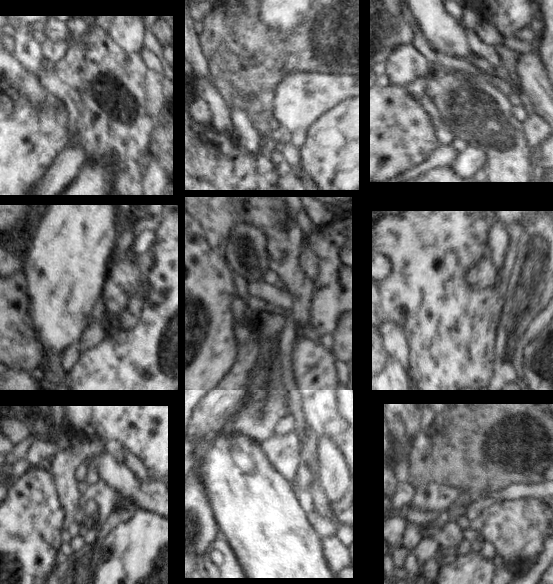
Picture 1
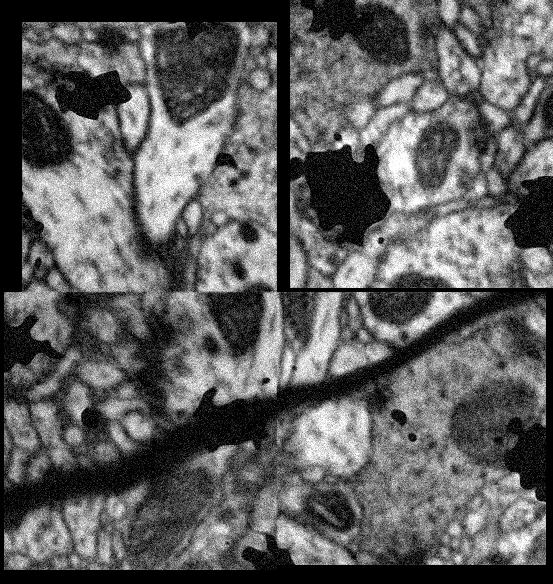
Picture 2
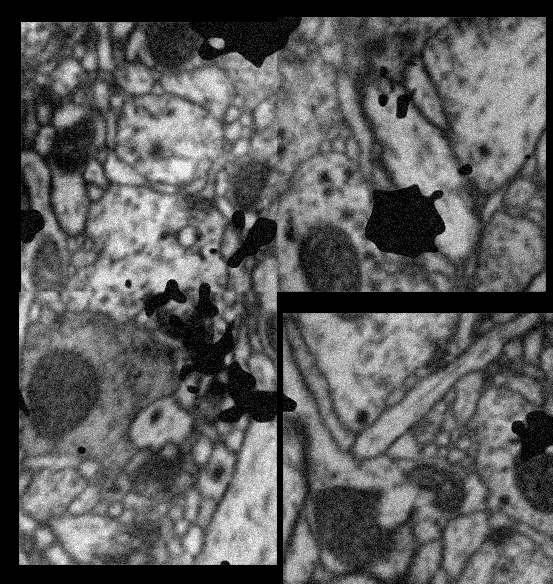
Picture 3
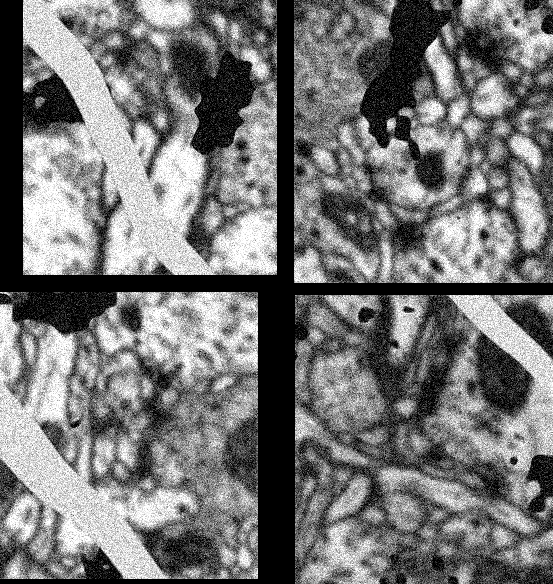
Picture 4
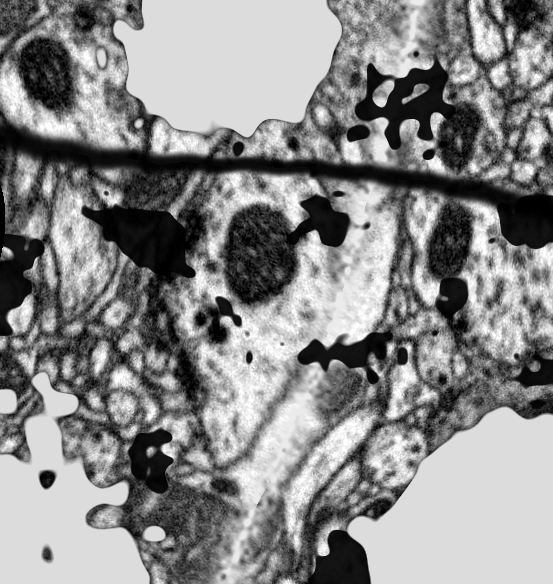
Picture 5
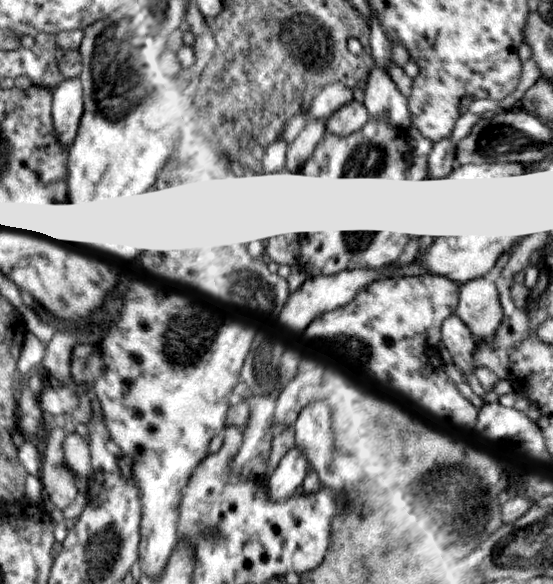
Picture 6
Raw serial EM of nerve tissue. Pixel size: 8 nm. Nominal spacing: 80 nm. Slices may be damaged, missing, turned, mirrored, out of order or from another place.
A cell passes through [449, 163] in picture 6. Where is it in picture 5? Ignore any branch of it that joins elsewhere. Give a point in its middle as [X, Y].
[537, 137]

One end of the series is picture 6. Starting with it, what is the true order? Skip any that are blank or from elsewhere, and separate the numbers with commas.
6, 2, 5, 4, 3, 1

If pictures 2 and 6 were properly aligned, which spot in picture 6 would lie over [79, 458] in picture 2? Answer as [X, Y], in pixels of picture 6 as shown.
[24, 486]

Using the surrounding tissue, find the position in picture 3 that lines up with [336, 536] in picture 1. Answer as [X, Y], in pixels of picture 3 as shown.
[219, 453]

